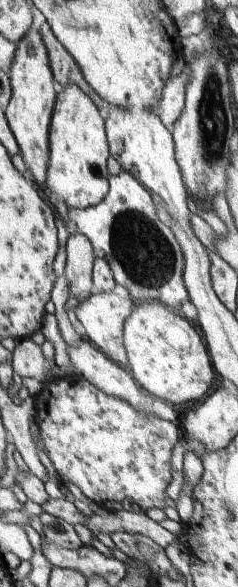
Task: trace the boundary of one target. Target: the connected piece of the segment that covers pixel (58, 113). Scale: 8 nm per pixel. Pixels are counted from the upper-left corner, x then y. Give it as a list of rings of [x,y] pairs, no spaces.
[[[77,84],[59,88],[51,114],[48,131],[48,166],[44,185],[55,201],[63,201],[68,208],[85,209],[98,204],[108,192],[108,160],[110,159],[105,120],[98,107]]]

